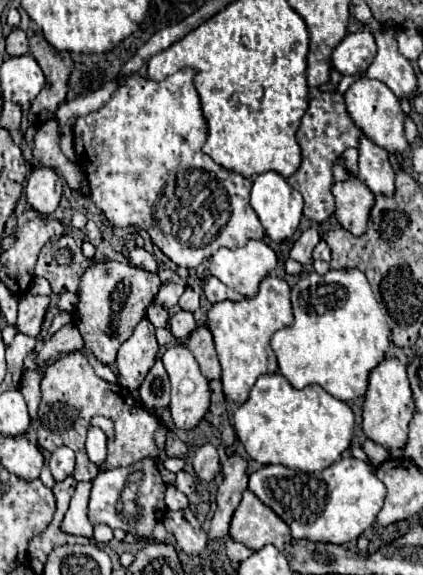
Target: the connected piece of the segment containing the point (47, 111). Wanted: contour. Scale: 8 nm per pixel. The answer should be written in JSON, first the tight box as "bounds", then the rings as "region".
{"bounds":[30,33,74,121],"region":[[[40,33],[30,37],[30,53],[46,75],[46,85],[30,107],[30,113],[40,121],[44,117],[48,119],[48,115],[54,117],[58,107],[66,101],[68,77],[74,69],[74,61],[68,53],[56,51]]]}

